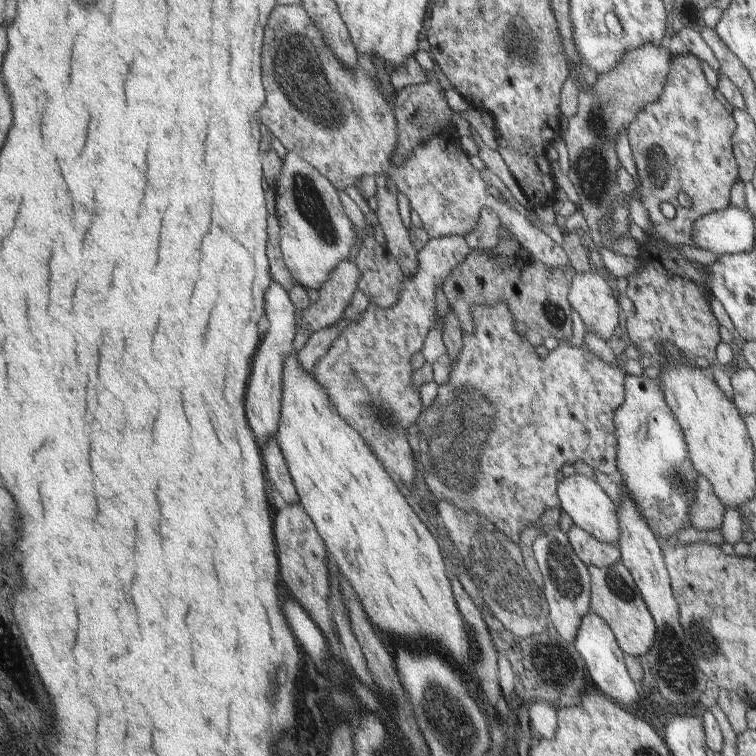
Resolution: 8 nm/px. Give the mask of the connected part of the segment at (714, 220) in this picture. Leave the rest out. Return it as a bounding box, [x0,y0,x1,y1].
[693,204,754,256]

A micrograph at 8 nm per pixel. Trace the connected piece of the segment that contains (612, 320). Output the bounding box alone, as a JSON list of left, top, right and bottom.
[570,272,621,341]

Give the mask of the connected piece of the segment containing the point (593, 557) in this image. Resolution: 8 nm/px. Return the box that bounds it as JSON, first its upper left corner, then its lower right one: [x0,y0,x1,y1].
[566,524,620,568]

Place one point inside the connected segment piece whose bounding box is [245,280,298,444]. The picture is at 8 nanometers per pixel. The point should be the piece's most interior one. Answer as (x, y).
(262, 402)

